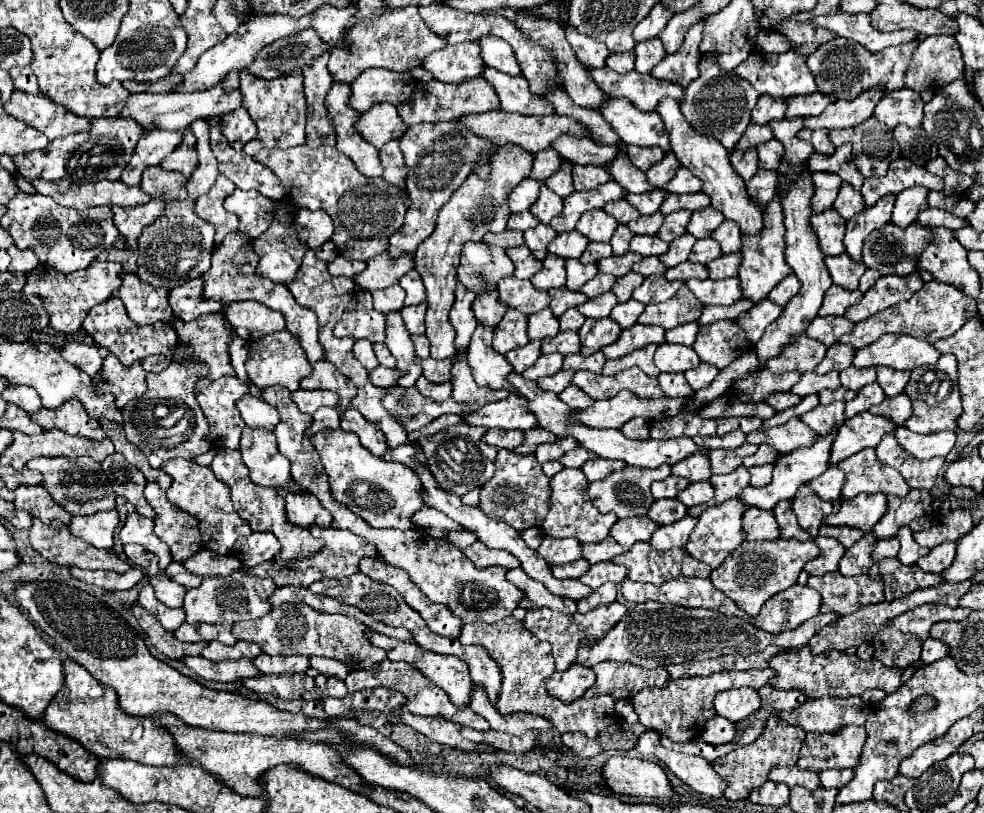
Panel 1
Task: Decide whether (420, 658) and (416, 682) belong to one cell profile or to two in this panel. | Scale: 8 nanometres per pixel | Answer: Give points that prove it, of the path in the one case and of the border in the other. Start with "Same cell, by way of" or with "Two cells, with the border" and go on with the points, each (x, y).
Two cells, with the border (387, 660), (408, 662), (411, 666), (425, 674), (433, 684), (440, 686), (447, 693), (449, 700), (458, 709), (466, 709), (468, 707)

